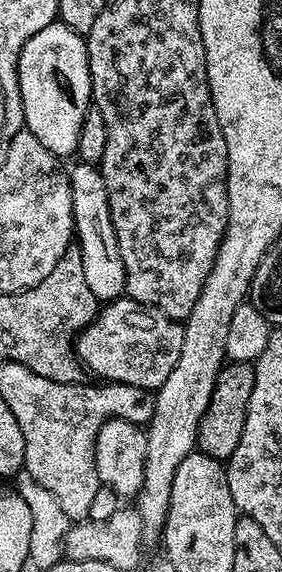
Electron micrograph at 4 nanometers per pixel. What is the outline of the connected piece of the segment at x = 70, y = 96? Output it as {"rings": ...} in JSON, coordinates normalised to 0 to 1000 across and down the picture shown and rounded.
{"rings":[[[216,38],[156,45],[142,59],[113,59],[113,66],[85,73],[64,103],[64,142],[89,229],[142,241],[184,271],[259,274],[277,262],[298,199],[326,187],[301,68]]]}

